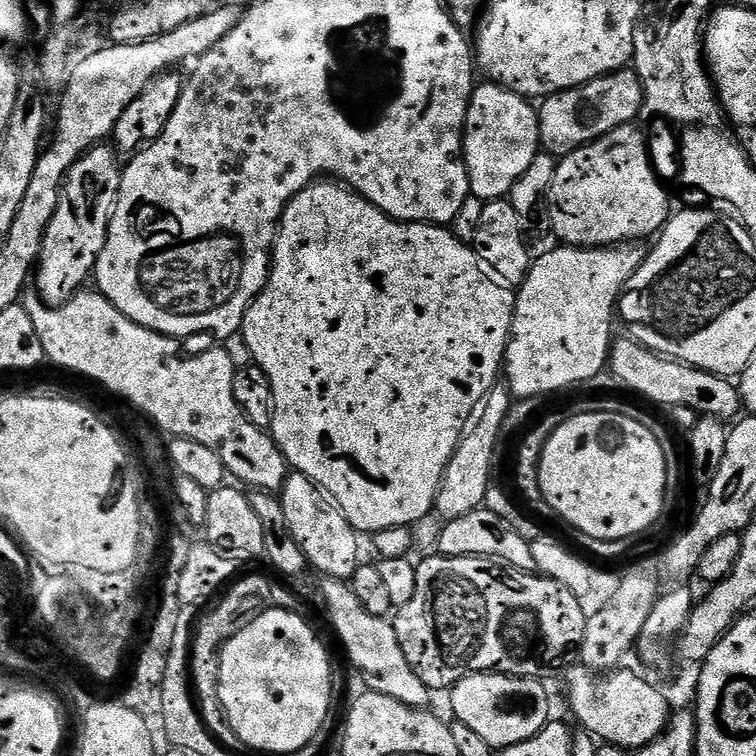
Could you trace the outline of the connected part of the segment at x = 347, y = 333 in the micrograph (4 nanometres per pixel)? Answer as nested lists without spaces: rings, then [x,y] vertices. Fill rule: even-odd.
[[[326,182],[324,186],[319,184],[309,186],[295,199],[288,204],[288,209],[284,212],[284,218],[280,222],[278,235],[274,245],[274,259],[270,264],[270,275],[268,286],[252,301],[252,307],[244,315],[242,325],[242,335],[246,346],[252,355],[253,365],[270,378],[270,386],[274,386],[274,422],[270,429],[270,435],[280,447],[280,452],[295,471],[301,472],[306,478],[310,478],[324,489],[329,496],[335,500],[336,505],[346,514],[346,518],[356,527],[357,533],[375,534],[387,528],[406,528],[427,517],[433,511],[436,503],[436,496],[440,493],[440,485],[444,483],[448,465],[452,463],[452,458],[456,454],[456,447],[459,446],[474,413],[483,405],[488,398],[488,393],[497,387],[501,379],[504,366],[504,353],[508,351],[508,342],[512,338],[512,320],[516,316],[516,292],[511,287],[505,286],[499,279],[493,278],[480,263],[480,257],[476,254],[475,247],[469,246],[465,241],[459,240],[447,227],[435,224],[409,224],[403,220],[391,219],[385,212],[378,210],[378,206],[371,204],[366,198],[362,198],[357,192],[340,182]]]

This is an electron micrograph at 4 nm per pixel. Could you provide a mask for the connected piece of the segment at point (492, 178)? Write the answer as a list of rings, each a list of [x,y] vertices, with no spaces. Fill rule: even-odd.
[[[491,82],[481,83],[472,94],[464,134],[464,161],[468,167],[471,195],[485,202],[505,199],[541,152],[537,109],[509,88]]]

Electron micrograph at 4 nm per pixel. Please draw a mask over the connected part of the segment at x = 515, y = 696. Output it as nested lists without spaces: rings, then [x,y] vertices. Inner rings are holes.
[[[475,672],[459,680],[450,690],[452,696],[452,712],[459,723],[470,726],[474,734],[486,738],[486,742],[494,750],[509,748],[518,742],[526,742],[534,738],[550,722],[548,716],[548,692],[540,685],[541,681],[526,676],[505,676],[503,672]]]

